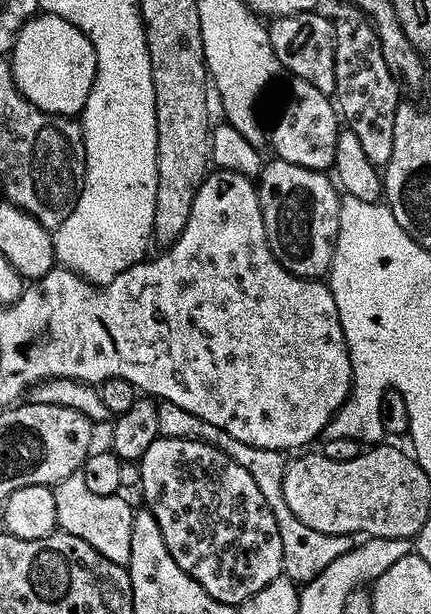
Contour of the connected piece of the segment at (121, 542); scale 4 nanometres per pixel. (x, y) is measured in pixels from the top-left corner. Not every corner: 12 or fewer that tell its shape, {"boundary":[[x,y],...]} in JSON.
{"boundary":[[83,474],[52,488],[59,531],[130,562],[133,505]]}

